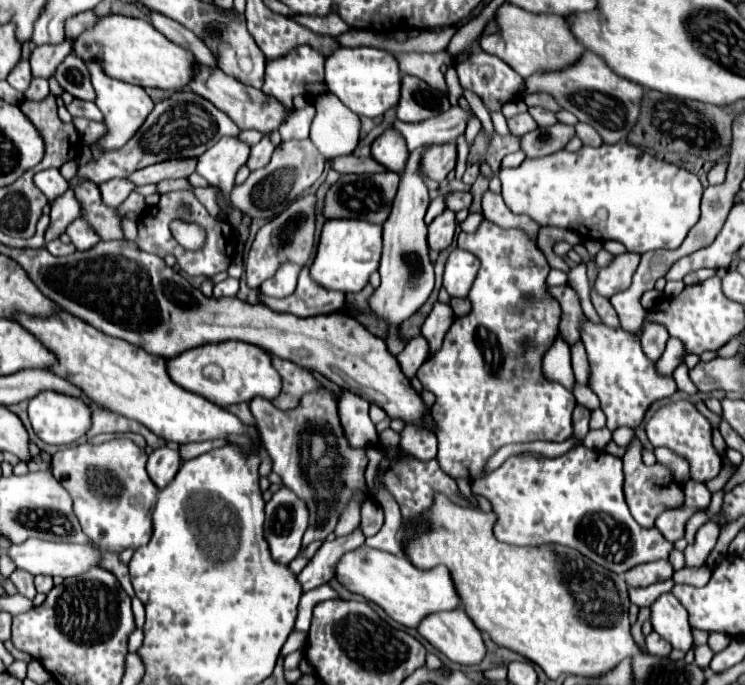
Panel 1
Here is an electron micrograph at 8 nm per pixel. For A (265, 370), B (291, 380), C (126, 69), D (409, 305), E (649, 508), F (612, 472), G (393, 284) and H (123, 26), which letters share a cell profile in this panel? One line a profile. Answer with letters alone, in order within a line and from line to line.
A
B
C H
D G
E
F

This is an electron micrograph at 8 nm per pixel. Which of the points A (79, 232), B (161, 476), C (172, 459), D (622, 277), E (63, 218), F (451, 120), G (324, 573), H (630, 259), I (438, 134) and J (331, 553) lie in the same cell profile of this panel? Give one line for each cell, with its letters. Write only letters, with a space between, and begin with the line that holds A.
A
B C
D H
E
F I
G J

